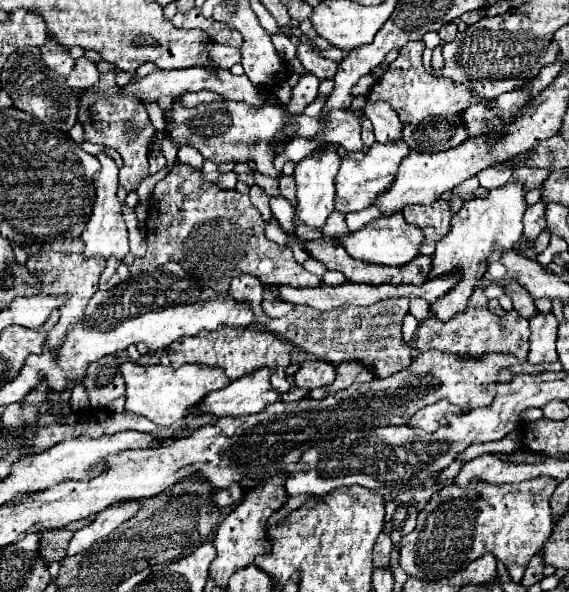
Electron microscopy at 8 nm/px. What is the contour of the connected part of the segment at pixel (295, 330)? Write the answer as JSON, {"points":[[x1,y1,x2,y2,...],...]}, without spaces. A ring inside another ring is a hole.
{"points":[[241,274,239,278,233,278,229,286,229,294,237,300,251,302,251,308,257,316,257,326,275,332,279,338,285,338,305,348,309,354,329,360,335,366,347,360,361,360,363,364,367,364,367,368,373,368,376,379,383,379,409,366,413,360,411,344,401,342,403,316,409,314,407,298,383,300,367,308,365,306,339,306,327,312,319,312,311,306,295,306,287,316,279,320,269,320,259,304,259,298,261,298,259,278,251,274]]}

